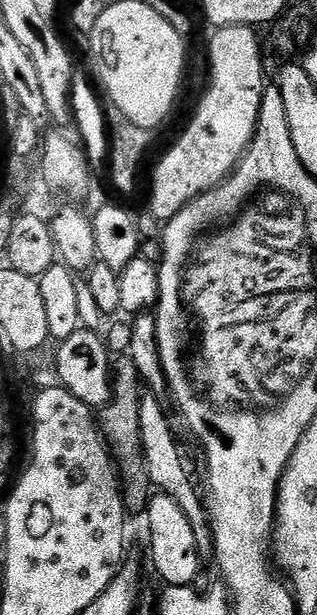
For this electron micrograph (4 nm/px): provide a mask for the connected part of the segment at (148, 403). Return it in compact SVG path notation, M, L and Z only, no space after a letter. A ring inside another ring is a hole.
M144 394L140 398L141 444L144 447L146 470L149 472L149 482L157 493L164 493L178 504L179 509L192 523L197 538L197 550L201 554L212 552L212 530L202 492L196 489L188 468L184 465L184 456L180 453L180 444L172 433L172 424L160 405L161 397L156 394Z

